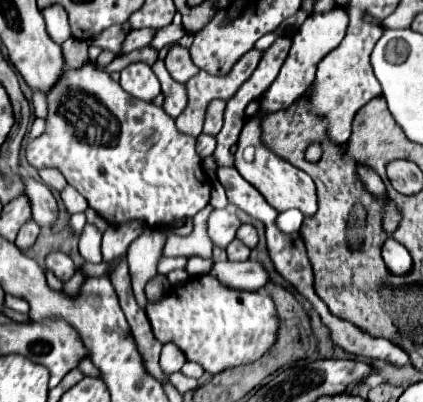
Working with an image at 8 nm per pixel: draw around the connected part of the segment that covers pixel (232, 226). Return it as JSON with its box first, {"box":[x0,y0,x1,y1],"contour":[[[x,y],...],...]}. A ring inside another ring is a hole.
{"box":[208,209,240,247],"contour":[[[214,209],[210,219],[208,219],[208,235],[214,245],[226,247],[228,243],[234,241],[236,231],[240,227],[240,219],[228,211],[228,209]]]}

